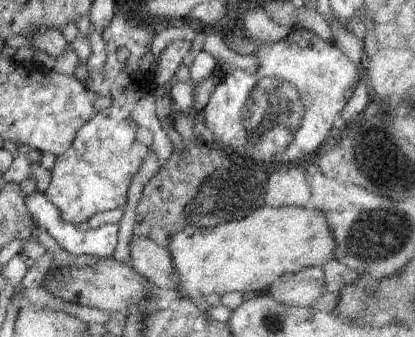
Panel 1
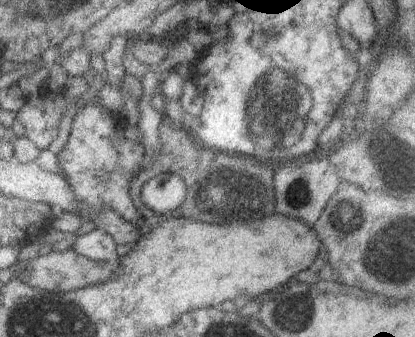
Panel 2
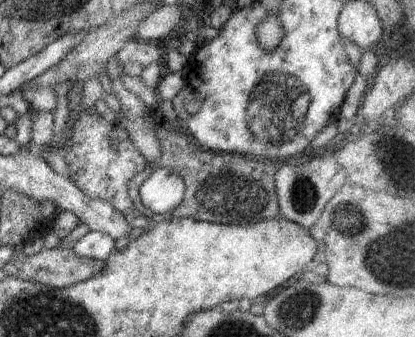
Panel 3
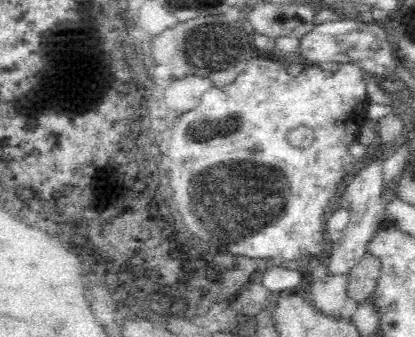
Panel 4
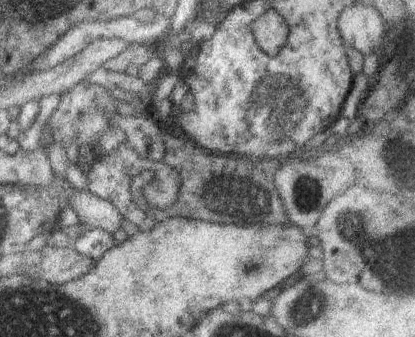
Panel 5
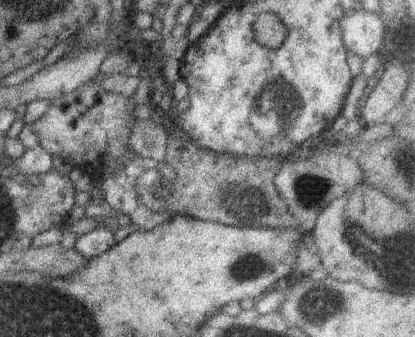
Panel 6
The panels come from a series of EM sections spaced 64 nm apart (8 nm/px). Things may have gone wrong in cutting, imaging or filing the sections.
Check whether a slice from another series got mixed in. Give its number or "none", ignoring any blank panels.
4

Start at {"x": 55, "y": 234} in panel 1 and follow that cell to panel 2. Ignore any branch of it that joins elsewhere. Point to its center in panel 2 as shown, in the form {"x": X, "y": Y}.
{"x": 98, "y": 245}

